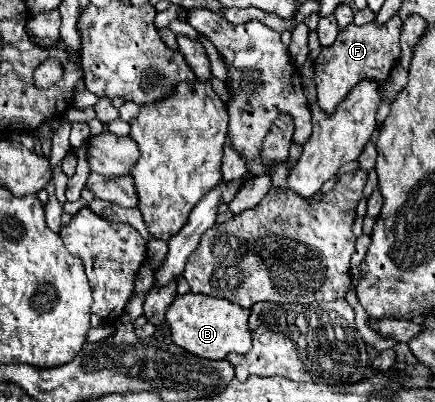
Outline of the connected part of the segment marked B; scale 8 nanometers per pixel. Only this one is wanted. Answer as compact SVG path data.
M187 293L187 295L177 295L167 309L167 325L171 331L171 341L185 351L205 357L205 359L225 359L229 353L247 353L251 349L251 333L247 327L247 317L249 311L241 309L239 305L227 301L227 299L217 299L217 297L207 297L201 293Z

